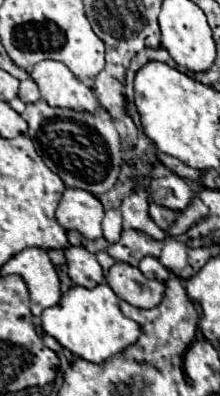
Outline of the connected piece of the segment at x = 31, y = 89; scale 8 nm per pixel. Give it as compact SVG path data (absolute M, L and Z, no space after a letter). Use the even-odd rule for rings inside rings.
M31 79L21 81L21 87L19 87L19 99L21 99L23 103L35 103L35 101L41 99L35 81L31 81Z

